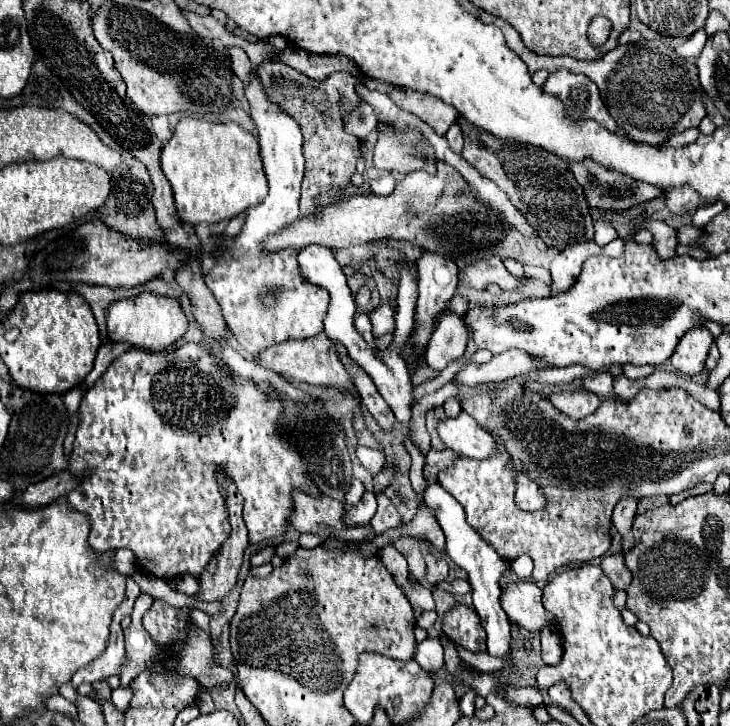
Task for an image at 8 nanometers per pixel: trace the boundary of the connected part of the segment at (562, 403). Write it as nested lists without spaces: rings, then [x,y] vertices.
[[[577,389],[573,393],[571,391],[559,391],[559,393],[549,395],[549,399],[561,413],[565,413],[573,419],[587,417],[601,405],[599,397],[591,391],[585,391],[585,389]]]

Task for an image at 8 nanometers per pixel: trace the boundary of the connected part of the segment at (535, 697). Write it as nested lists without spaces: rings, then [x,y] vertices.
[[[509,685],[503,695],[511,703],[517,703],[517,705],[533,705],[533,707],[543,705],[543,695],[537,687],[513,687],[513,685]]]

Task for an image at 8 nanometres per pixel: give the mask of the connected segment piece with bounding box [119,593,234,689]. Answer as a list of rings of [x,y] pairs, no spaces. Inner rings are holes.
[[[141,593],[137,603],[133,608],[133,623],[129,625],[129,629],[125,629],[125,649],[127,649],[127,663],[121,669],[121,685],[127,687],[139,673],[143,671],[159,671],[159,673],[171,673],[175,675],[175,669],[181,669],[181,675],[189,675],[199,679],[207,689],[215,683],[227,683],[233,681],[234,673],[229,669],[225,669],[213,663],[213,645],[211,645],[211,637],[209,633],[205,633],[203,629],[199,629],[193,621],[189,621],[189,629],[187,629],[187,639],[181,641],[179,645],[155,645],[155,641],[151,641],[151,637],[147,635],[147,631],[141,625],[141,617],[149,610],[153,597],[147,593]]]

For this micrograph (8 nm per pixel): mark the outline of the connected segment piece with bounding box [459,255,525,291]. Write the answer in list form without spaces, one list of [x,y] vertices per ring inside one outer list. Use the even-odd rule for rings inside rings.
[[[497,255],[465,267],[459,275],[459,281],[469,289],[485,289],[489,283],[495,283],[503,291],[515,291],[525,283],[523,277],[513,277]]]

